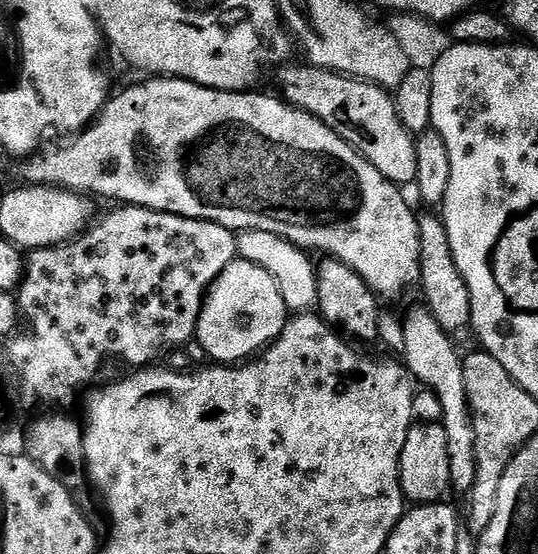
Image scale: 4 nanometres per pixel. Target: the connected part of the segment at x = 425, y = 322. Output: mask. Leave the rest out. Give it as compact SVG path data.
M418 305L406 315L406 324L402 327L402 351L406 354L404 366L415 380L418 379L423 384L425 390L431 391L440 401L442 418L440 420L442 428L448 433L448 465L450 466L450 485L456 492L463 491L469 493L474 490L476 479L476 453L474 449L474 417L470 413L470 402L464 389L464 377L462 376L462 359L458 351L454 348L451 336L443 330L442 326L432 317L432 313L426 310L425 306Z

